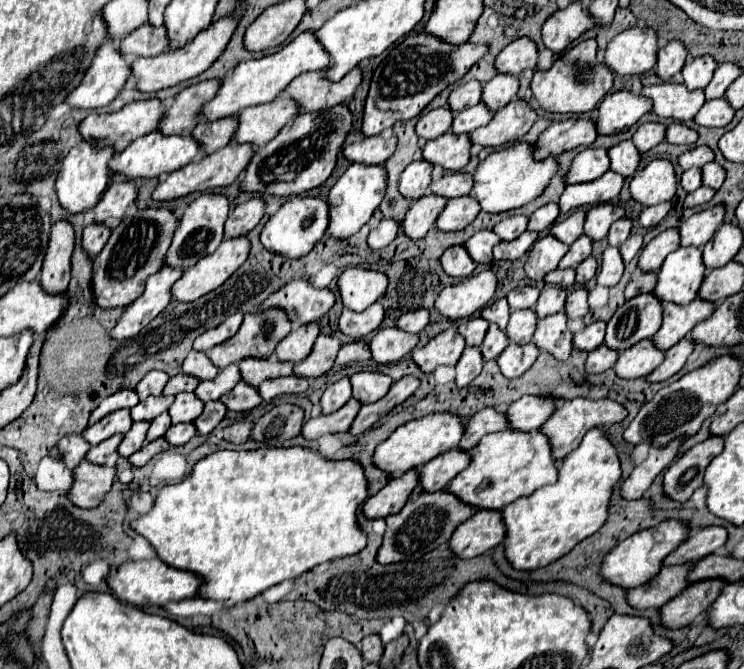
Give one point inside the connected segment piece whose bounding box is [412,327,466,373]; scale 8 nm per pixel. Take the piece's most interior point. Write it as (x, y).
(445, 349)

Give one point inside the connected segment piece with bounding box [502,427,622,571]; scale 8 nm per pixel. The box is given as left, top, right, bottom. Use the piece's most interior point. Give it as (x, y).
(539, 529)

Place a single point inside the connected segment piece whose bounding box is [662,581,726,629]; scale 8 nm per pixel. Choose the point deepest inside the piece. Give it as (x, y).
(695, 599)

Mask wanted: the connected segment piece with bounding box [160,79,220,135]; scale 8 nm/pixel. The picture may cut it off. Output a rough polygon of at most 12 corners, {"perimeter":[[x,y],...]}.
{"perimeter":[[220,79],[186,87],[164,113],[160,131],[192,133],[196,109],[216,95]]}

